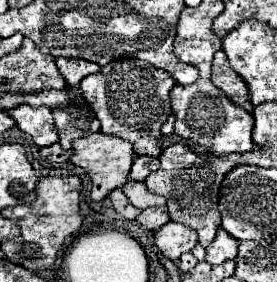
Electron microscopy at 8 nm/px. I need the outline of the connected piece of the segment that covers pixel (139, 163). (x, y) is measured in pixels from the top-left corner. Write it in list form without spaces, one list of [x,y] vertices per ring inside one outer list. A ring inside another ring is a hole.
[[[137,156],[135,162],[133,162],[129,178],[131,180],[145,180],[147,174],[151,174],[157,168],[159,168],[159,158],[155,158],[155,156]]]

